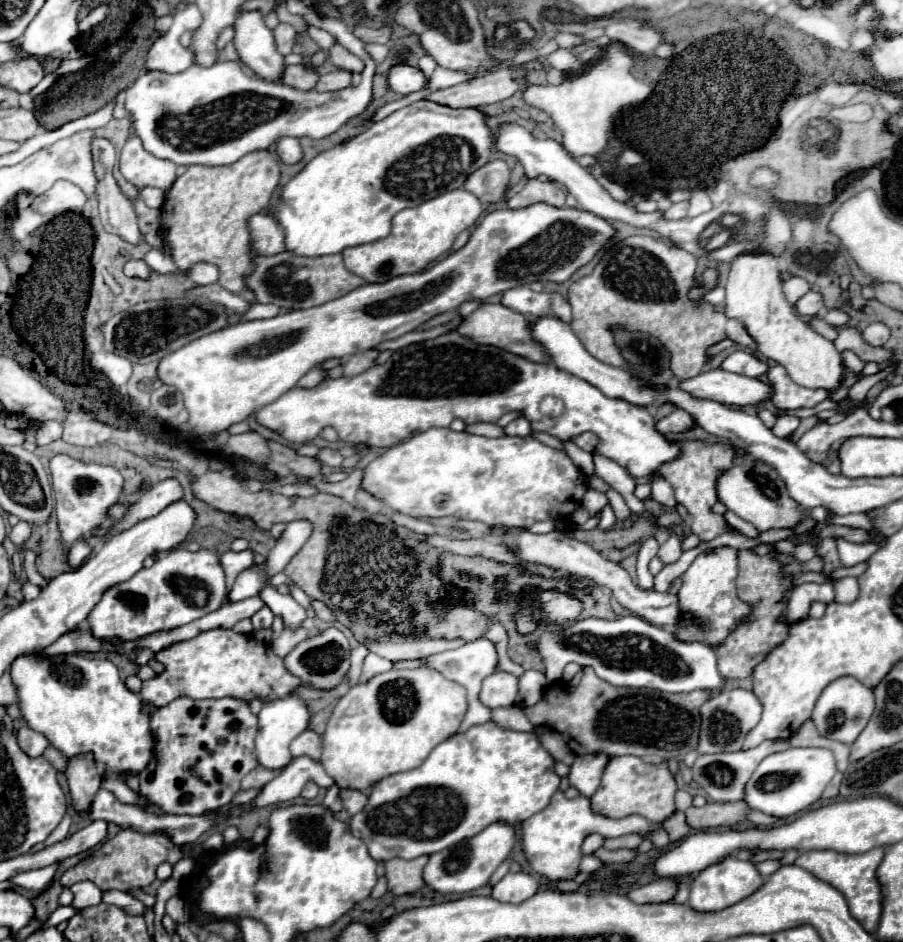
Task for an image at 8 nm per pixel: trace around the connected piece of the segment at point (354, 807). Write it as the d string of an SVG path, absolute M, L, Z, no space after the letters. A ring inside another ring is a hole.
M340 790L340 798L348 816L354 816L356 812L360 812L360 808L364 808L364 804L368 802L368 796L358 790Z

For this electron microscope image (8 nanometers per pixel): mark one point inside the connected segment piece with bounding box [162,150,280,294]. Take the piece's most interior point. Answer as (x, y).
(205, 214)

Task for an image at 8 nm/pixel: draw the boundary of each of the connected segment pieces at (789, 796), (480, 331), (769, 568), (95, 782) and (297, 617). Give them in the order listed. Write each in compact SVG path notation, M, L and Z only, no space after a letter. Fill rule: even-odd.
M788 748L764 758L748 784L744 786L744 802L750 810L760 810L768 816L788 818L810 808L836 774L836 760L826 748Z
M484 304L474 314L464 318L458 332L464 332L464 336L472 336L472 340L476 340L478 344L492 344L492 346L504 348L504 350L516 352L518 356L524 356L532 362L552 362L546 348L532 338L534 322L536 322L534 316L520 314L520 312L516 312L512 308L506 308L502 304Z
M742 550L738 552L740 562L740 574L738 574L738 596L740 600L748 602L752 606L750 622L738 626L722 644L716 646L716 658L718 658L718 672L724 678L746 678L752 674L752 668L764 658L764 652L768 648L774 648L784 640L784 632L788 632L788 624L780 624L778 616L786 614L784 604L780 604L780 598L790 588L790 578L784 576L780 570L780 564L776 562L774 554L758 556L754 550Z
M78 754L66 758L66 778L74 808L80 812L80 808L84 808L88 800L92 800L92 796L98 792L102 784L100 766L94 762L92 754Z
M270 584L268 588L264 588L264 592L260 592L260 596L276 616L284 618L286 628L298 628L300 622L306 618L306 610L292 596L276 592L276 588L272 588Z

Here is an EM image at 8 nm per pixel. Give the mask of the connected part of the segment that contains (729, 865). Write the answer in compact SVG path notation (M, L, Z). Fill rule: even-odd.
M730 856L728 860L724 860L724 864L712 864L712 868L706 868L704 872L700 872L694 878L688 906L694 910L700 910L700 912L724 910L724 908L744 900L744 896L750 896L752 892L756 892L756 888L760 888L760 884L764 884L764 878L758 874L754 864Z

